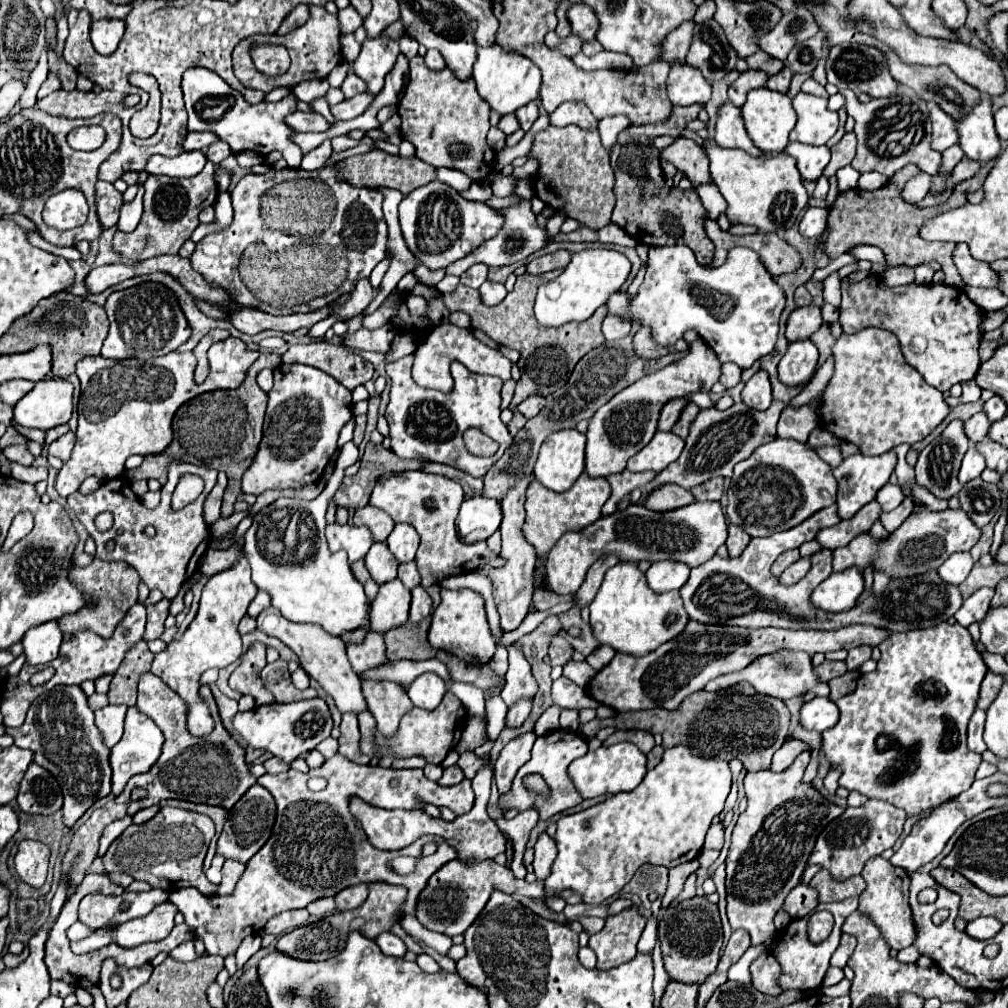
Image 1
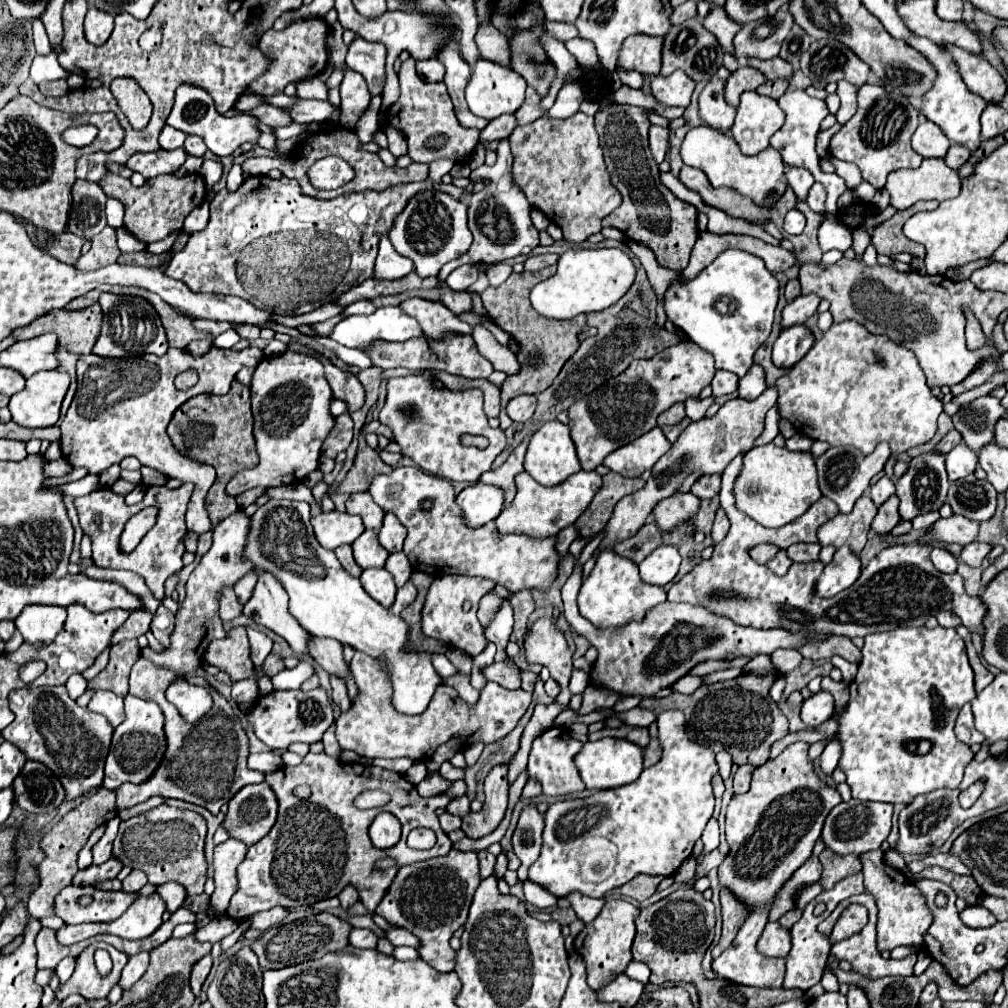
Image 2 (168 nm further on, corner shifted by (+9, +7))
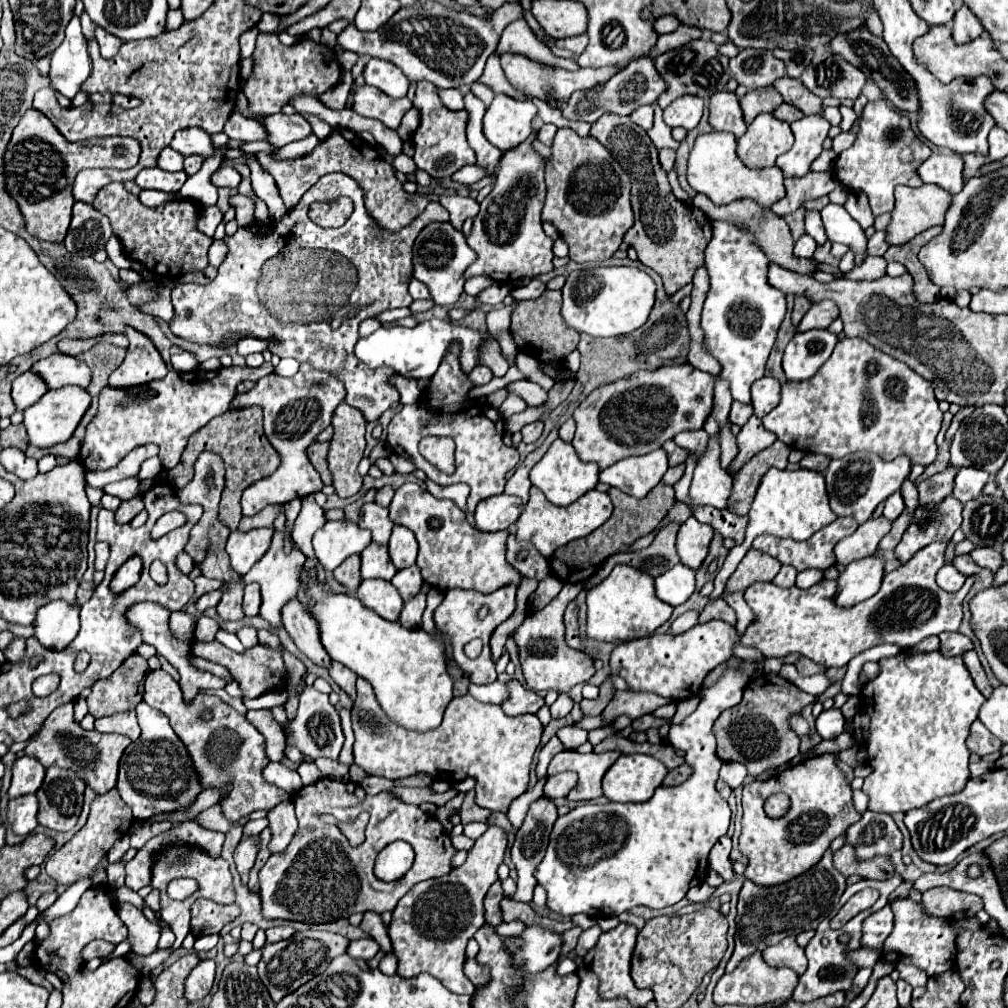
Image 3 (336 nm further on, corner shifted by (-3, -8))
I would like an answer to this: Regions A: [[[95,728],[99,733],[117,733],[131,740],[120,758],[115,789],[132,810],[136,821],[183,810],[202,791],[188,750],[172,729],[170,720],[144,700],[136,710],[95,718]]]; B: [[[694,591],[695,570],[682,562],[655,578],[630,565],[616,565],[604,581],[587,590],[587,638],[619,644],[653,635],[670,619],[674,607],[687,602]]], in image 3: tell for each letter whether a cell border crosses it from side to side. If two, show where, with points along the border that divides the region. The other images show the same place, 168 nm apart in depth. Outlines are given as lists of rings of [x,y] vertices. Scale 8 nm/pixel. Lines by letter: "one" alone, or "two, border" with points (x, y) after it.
A: two, border (135, 710), (140, 733), (131, 741)
B: two, border (654, 578), (655, 594), (673, 607)

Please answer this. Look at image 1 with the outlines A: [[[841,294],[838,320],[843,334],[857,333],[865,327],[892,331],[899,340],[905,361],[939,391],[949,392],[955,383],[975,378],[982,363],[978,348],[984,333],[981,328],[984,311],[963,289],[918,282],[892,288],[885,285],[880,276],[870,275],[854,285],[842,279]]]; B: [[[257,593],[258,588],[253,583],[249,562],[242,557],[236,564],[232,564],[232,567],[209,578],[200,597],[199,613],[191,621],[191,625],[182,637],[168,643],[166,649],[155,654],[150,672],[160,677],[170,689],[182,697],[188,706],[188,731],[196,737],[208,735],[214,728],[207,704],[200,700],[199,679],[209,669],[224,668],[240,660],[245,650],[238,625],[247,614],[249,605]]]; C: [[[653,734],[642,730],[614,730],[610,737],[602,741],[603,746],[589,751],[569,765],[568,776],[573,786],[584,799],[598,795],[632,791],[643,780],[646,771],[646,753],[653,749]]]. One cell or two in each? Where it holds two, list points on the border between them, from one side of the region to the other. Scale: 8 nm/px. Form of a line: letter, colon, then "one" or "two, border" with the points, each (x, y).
A: one
B: one
C: two, border (603, 746), (620, 741), (629, 741), (645, 754)

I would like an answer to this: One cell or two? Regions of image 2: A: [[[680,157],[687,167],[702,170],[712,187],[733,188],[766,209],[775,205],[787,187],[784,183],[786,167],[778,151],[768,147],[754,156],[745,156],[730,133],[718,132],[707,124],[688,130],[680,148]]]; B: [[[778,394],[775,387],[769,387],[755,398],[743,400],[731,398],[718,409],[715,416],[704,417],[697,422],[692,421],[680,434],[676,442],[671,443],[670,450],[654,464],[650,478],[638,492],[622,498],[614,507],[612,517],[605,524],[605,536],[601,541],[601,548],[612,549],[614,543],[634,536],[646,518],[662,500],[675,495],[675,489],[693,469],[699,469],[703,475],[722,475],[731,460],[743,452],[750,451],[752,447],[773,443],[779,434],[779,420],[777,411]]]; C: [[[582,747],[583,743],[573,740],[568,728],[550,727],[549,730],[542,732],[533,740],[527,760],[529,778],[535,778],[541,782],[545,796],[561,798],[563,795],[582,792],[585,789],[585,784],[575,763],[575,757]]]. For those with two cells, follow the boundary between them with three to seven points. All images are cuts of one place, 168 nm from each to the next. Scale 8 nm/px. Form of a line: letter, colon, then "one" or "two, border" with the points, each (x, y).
A: one
B: two, border (776, 405), (766, 413), (763, 430), (753, 441), (753, 446)
C: one

